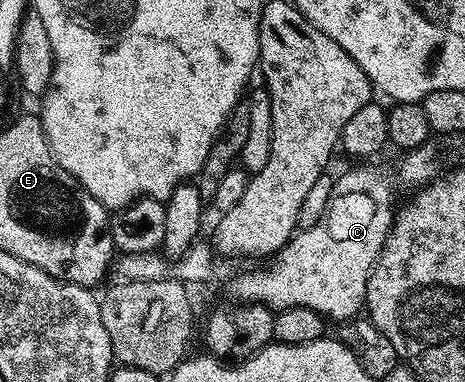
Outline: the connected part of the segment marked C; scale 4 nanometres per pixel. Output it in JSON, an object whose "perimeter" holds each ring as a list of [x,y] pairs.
{"perimeter":[[[355,169],[352,173],[347,173],[342,178],[341,176],[336,180],[331,198],[329,199],[329,207],[325,211],[325,215],[321,215],[321,219],[313,227],[308,229],[299,229],[298,232],[292,236],[291,240],[274,254],[272,263],[268,269],[257,269],[253,273],[243,273],[240,277],[235,277],[231,281],[231,293],[236,302],[250,303],[253,305],[265,305],[272,311],[282,311],[285,309],[309,309],[313,313],[318,313],[324,319],[332,317],[335,323],[342,323],[350,321],[364,308],[367,300],[367,280],[371,277],[371,270],[375,267],[375,260],[381,255],[383,244],[387,242],[387,237],[391,233],[391,225],[395,222],[395,215],[397,212],[397,204],[395,205],[395,185],[391,181],[382,181],[379,178],[379,173],[375,169]]]}

